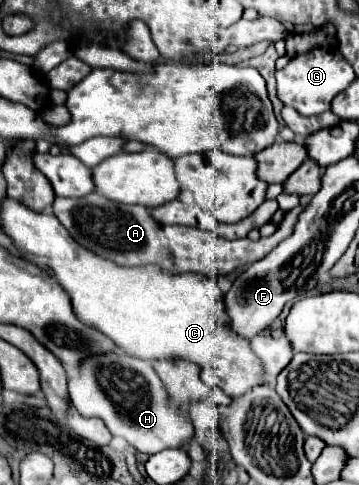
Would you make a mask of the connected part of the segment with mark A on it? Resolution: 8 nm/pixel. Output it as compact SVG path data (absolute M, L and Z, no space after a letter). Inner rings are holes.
M88 194L86 198L56 198L52 204L54 216L64 224L64 228L88 250L114 260L124 266L158 264L166 272L198 272L208 276L224 276L236 268L248 266L280 244L280 240L292 234L292 228L304 208L296 206L286 212L278 230L270 238L260 238L252 242L250 238L224 240L212 232L188 228L188 226L164 226L150 218L144 206L130 206L112 202L100 194Z

